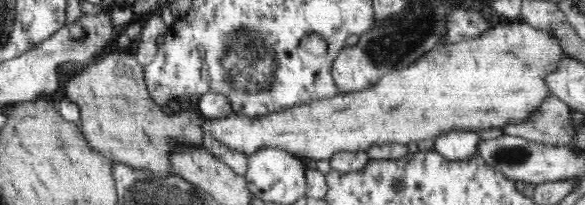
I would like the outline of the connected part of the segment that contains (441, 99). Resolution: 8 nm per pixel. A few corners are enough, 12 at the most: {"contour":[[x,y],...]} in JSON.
{"contour":[[504,24],[356,93],[203,119],[246,156],[329,160],[521,124],[558,38]]}

